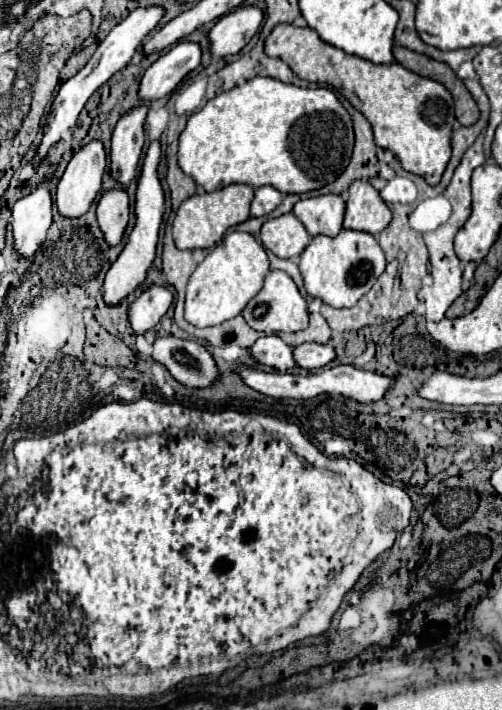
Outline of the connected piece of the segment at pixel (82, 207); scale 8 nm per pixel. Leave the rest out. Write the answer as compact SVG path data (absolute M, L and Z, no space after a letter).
M99 140L85 144L69 160L57 186L57 208L67 218L83 216L101 190L101 178L107 166L107 154Z

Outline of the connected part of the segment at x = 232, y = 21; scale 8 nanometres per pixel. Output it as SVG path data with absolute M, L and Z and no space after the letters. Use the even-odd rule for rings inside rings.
M241 6L225 16L211 28L211 54L213 58L237 54L259 30L263 22L263 10L257 6Z

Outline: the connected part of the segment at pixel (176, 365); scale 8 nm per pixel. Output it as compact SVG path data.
M171 334L155 338L151 358L163 364L177 382L189 388L205 388L219 376L215 360L201 344Z

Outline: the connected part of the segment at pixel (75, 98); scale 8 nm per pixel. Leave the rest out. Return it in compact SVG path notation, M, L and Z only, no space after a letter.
M145 6L145 8L137 8L133 10L123 22L119 22L111 32L109 36L97 46L95 54L91 56L91 60L87 62L87 66L83 70L79 70L79 74L75 74L73 78L69 78L67 82L63 82L63 86L59 88L55 100L53 100L53 106L51 106L51 112L47 116L47 122L45 122L45 130L43 130L43 140L41 140L41 146L37 150L37 156L33 158L31 166L37 164L45 154L47 150L63 136L63 130L69 130L75 126L77 122L77 116L79 112L83 110L85 102L91 98L91 94L101 86L105 84L115 72L119 72L121 68L125 68L133 54L137 52L137 48L145 42L145 38L155 30L155 26L159 24L159 20L165 16L165 8L163 6Z

